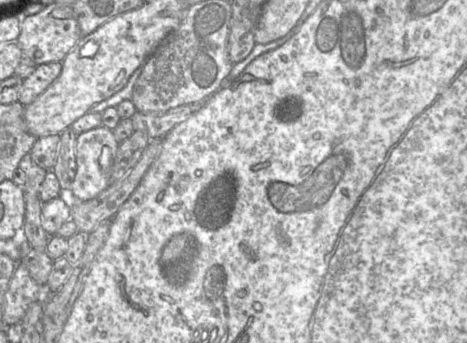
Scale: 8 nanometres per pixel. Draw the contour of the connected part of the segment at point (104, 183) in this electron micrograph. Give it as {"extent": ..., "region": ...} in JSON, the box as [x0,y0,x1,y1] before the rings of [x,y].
{"extent":[71,125,118,200],"region":[[[102,125],[78,134],[76,175],[71,186],[74,198],[90,200],[109,186],[118,147],[112,130]]]}

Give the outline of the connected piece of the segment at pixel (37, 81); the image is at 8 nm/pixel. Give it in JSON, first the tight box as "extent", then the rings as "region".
{"extent":[18,62,61,106],"region":[[[49,62],[37,65],[34,72],[23,80],[18,101],[27,106],[42,94],[60,75],[61,62]]]}

